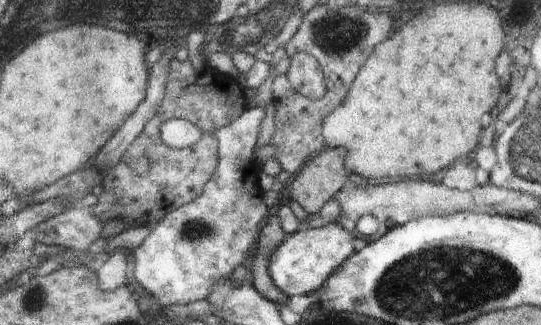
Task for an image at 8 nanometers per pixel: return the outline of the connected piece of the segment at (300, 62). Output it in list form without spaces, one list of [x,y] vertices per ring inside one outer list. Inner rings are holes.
[[[296,53],[287,70],[292,90],[308,100],[319,100],[326,94],[321,66],[308,53]]]

